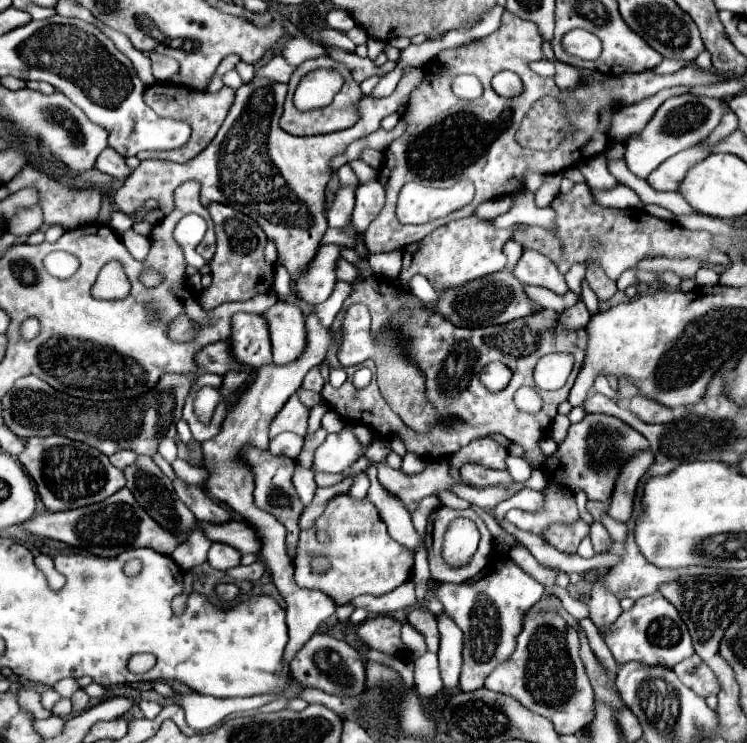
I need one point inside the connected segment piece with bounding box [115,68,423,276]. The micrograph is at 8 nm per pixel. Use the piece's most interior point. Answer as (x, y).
(253, 166)

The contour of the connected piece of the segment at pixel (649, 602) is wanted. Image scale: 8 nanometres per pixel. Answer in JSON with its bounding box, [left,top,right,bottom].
[601,594,693,668]

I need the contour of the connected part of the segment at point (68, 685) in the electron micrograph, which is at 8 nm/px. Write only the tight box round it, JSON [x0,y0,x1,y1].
[51,678,79,698]

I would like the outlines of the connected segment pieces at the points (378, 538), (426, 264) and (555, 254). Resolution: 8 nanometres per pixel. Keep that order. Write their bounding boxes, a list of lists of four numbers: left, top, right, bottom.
[[293,494,413,606],[399,214,509,292],[513,184,731,280]]

